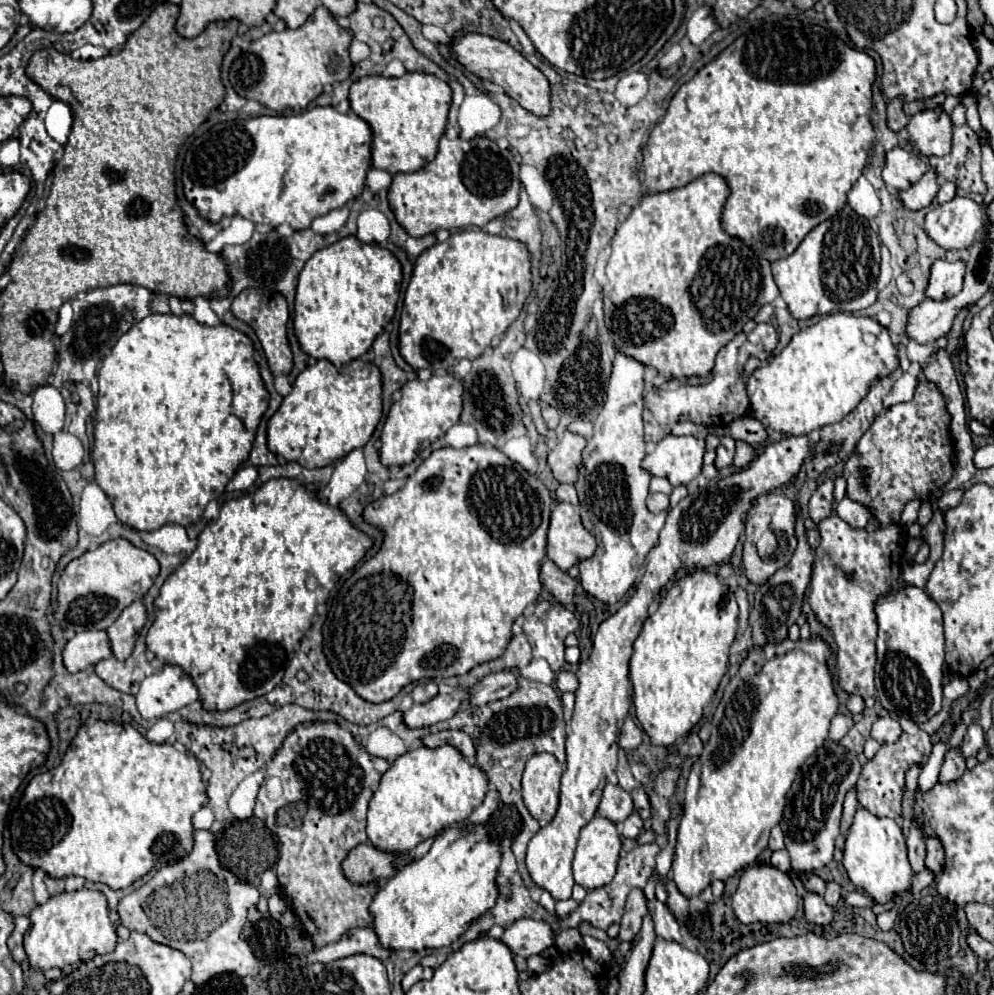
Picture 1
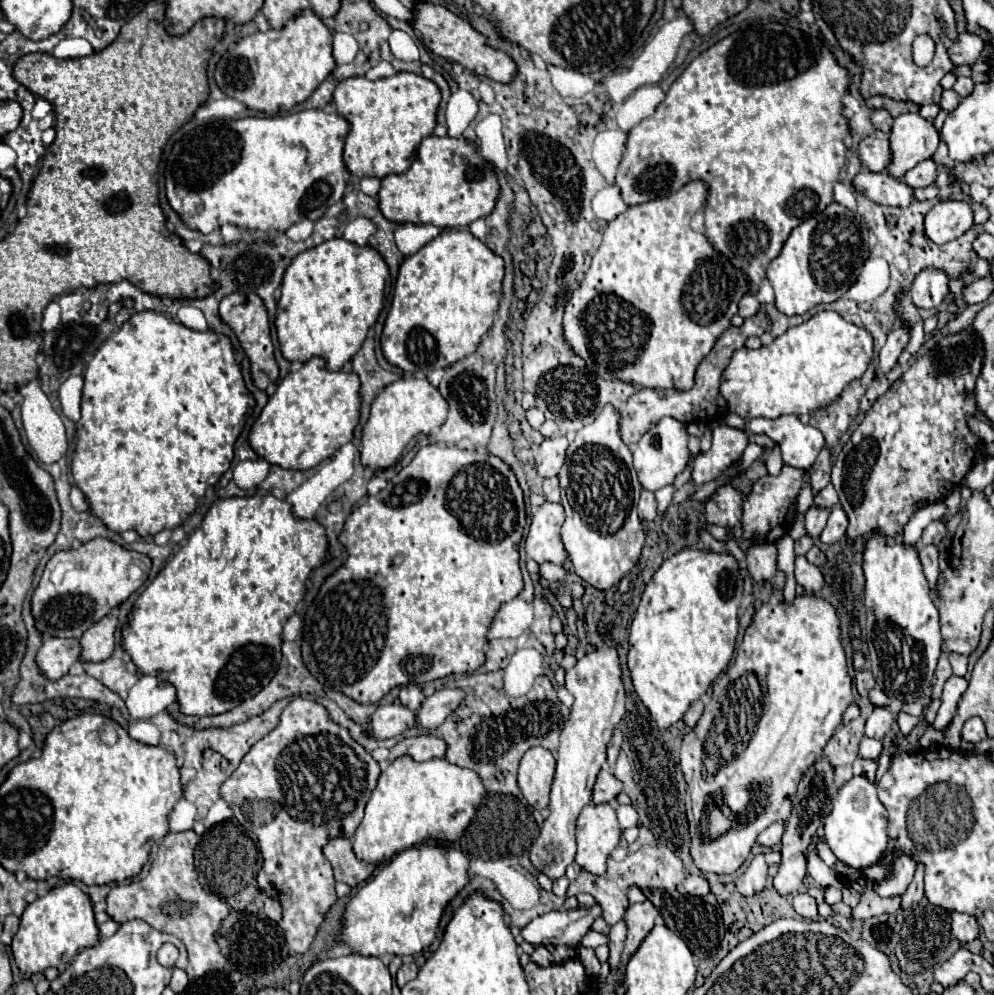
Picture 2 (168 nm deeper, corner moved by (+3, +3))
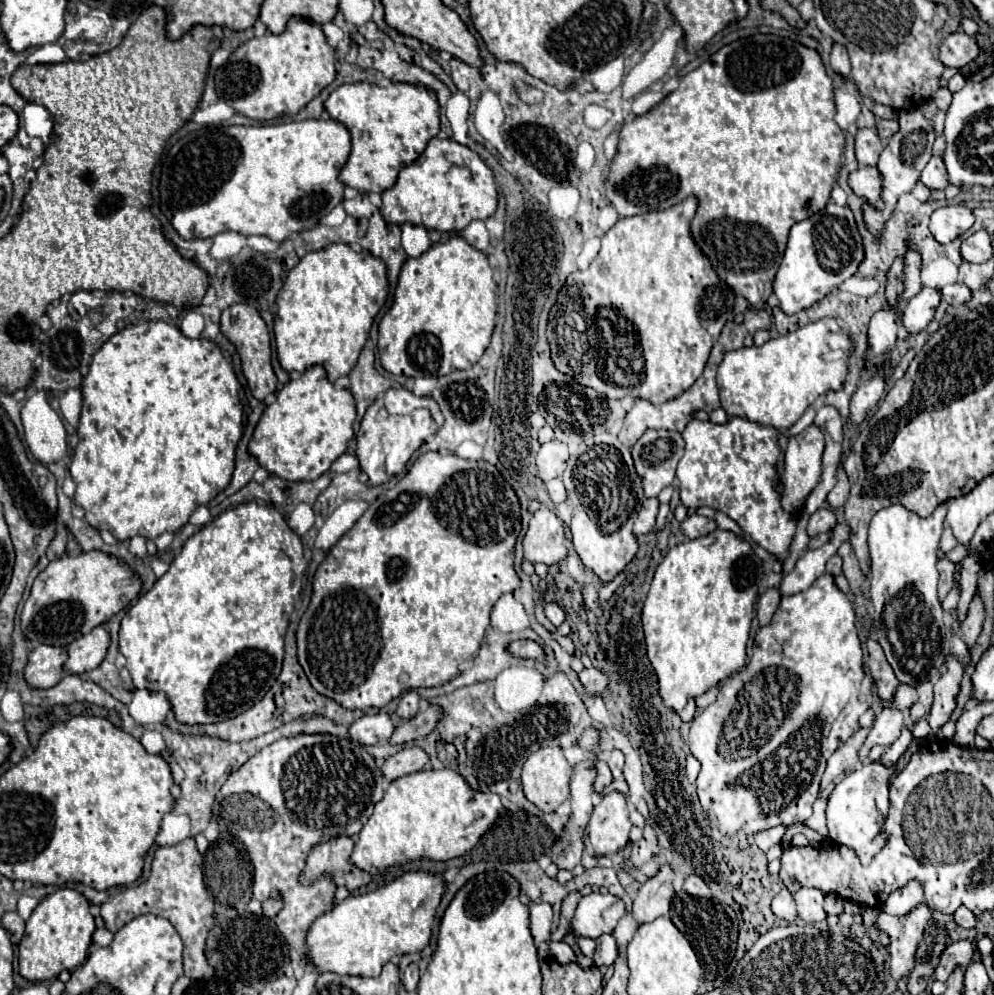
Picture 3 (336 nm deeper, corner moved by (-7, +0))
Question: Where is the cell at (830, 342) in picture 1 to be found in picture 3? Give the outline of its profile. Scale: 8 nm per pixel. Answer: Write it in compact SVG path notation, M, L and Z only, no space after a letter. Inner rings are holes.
M823 317L793 333L769 339L761 347L753 345L729 351L717 369L721 407L729 417L743 417L785 431L799 421L819 395L843 387L849 351L849 335L831 317Z

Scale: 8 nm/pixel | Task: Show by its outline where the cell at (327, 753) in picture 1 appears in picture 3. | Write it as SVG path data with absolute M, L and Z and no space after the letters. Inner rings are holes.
M297 735L291 739L279 739L273 745L263 747L247 763L233 771L215 795L213 819L221 819L227 829L239 837L253 865L253 897L265 901L267 897L277 897L277 891L283 893L283 909L275 915L275 923L287 945L295 953L305 955L307 927L315 921L315 917L333 907L335 895L335 883L327 875L319 877L319 881L309 887L303 887L299 883L297 877L303 871L307 851L311 851L315 843L323 843L335 835L357 835L373 813L373 799L381 797L383 773L375 765L375 759L359 743L351 743L351 739L337 739L331 735Z

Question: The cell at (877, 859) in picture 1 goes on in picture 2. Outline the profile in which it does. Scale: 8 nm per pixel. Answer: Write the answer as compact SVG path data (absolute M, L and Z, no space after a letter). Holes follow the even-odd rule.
M855 776L843 784L837 800L833 800L833 812L825 818L823 828L831 852L855 870L875 866L885 856L889 846L885 806L877 798L877 786L863 776Z

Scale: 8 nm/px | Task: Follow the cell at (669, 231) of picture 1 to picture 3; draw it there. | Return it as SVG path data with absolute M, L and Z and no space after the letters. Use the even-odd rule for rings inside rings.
M687 197L681 203L677 203L677 205L673 205L671 209L665 209L665 211L651 211L651 213L619 219L603 235L601 251L597 253L593 263L585 271L575 271L567 277L563 289L557 295L557 301L555 301L553 309L549 311L549 321L547 321L547 339L549 339L549 347L551 347L551 359L553 359L553 365L559 373L573 377L581 385L591 387L605 397L613 397L613 399L635 397L635 399L647 399L655 405L665 403L667 399L679 397L687 387L691 387L691 383L695 383L695 379L703 373L709 351L715 345L715 341L719 339L719 333L721 333L725 321L733 319L731 307L733 307L733 301L735 301L735 295L731 295L729 287L723 281L717 279L715 271L711 271L711 263L707 263L707 257L695 247L695 243L691 243L689 223L691 223L695 211L697 211L697 199Z

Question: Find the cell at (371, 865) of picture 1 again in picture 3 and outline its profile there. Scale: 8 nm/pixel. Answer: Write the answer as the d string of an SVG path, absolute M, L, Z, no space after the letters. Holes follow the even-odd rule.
M339 835L325 843L315 845L307 855L305 869L299 875L299 883L311 885L321 875L329 875L337 887L343 885L349 891L367 885L371 881L371 875L349 863L351 851L353 851L353 839L347 835Z

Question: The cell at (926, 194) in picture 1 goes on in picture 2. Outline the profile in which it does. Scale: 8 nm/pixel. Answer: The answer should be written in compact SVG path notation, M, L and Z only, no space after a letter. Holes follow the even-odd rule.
M863 170L853 178L853 186L857 190L863 190L873 202L883 204L883 206L899 206L907 208L915 198L913 198L913 188L907 186L905 182L885 174L885 172L869 172Z

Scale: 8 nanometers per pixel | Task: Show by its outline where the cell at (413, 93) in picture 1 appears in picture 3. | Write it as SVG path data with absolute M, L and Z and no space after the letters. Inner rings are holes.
M351 83L337 87L323 103L331 119L343 123L351 135L351 155L339 173L339 181L359 193L383 193L395 185L399 171L411 165L427 147L427 143L439 133L439 105L435 93L423 87L411 87L409 83L391 83L389 87L377 87L373 83Z

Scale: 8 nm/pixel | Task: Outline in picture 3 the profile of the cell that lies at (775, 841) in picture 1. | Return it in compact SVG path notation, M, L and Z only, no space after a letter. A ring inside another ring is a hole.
M777 825L777 827L771 827L771 829L759 831L759 833L755 833L755 843L757 843L757 847L761 851L767 851L769 847L773 847L775 843L781 841L783 833L785 833L785 827L783 825Z

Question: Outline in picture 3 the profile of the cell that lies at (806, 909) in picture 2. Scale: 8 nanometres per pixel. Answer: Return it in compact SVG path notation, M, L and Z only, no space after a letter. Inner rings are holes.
M799 887L793 891L793 899L797 903L797 915L807 923L825 921L823 911L823 893L813 887Z

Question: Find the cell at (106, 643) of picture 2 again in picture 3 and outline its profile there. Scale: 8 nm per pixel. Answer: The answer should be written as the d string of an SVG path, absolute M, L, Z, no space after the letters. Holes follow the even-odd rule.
M103 625L95 627L91 633L75 639L67 647L69 659L65 661L63 669L73 673L73 675L93 671L103 661L103 655L105 655L105 651L109 647L109 641L111 641L109 631Z

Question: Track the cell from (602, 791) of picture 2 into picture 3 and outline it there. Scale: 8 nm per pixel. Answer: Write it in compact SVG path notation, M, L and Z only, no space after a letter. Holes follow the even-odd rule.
M595 759L595 761L597 761L597 763L595 763L597 777L595 777L593 789L595 789L595 793L601 793L603 787L607 787L607 785L613 781L613 777L611 777L611 771L609 771L609 767L607 767L605 761L601 761L601 759Z

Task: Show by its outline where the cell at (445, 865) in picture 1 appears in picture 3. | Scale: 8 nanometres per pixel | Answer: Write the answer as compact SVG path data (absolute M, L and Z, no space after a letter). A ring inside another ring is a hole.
M409 871L365 895L349 895L331 911L319 915L307 931L307 961L317 973L375 977L393 957L419 953L427 947L431 925L445 883L441 875Z

